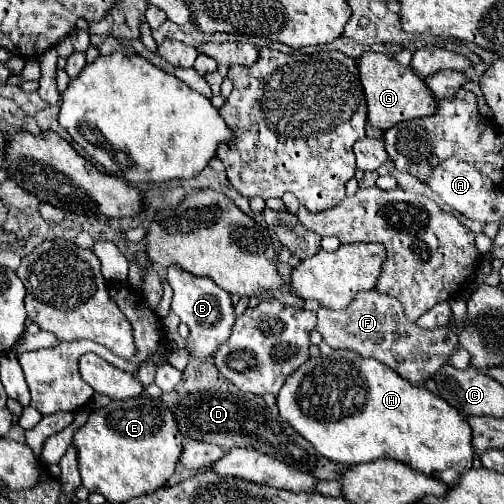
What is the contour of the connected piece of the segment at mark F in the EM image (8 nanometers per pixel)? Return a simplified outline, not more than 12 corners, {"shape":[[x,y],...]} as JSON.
{"shape":[[359,292],[317,312],[335,350],[375,358],[425,386],[459,350],[451,328],[419,328],[393,296]]}

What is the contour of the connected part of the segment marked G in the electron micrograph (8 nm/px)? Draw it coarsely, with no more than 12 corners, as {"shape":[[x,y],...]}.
{"shape":[[365,52],[357,64],[367,120],[387,130],[435,114],[409,66]]}

